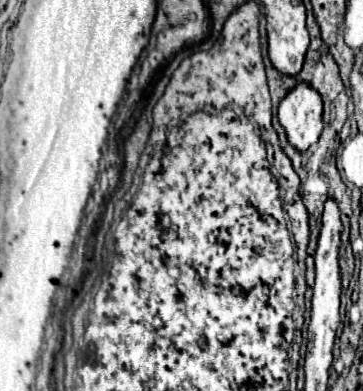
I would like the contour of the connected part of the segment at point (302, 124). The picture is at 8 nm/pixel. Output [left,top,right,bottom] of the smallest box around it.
[278,81,322,151]

